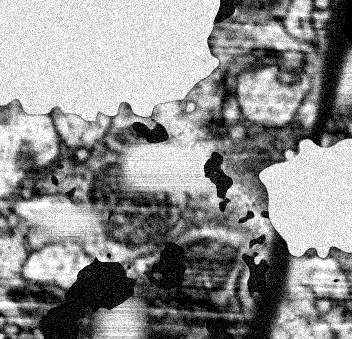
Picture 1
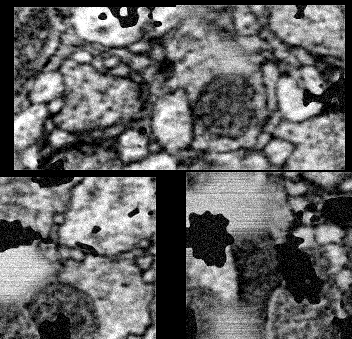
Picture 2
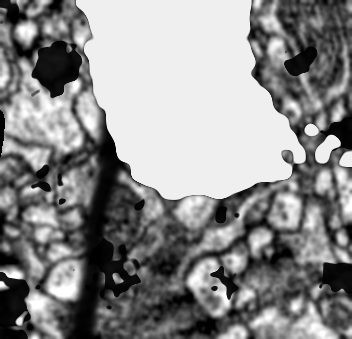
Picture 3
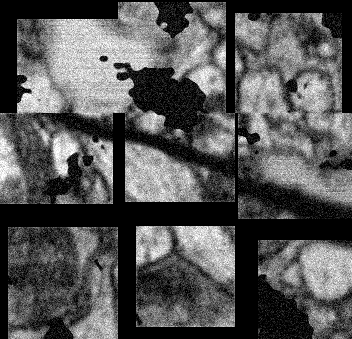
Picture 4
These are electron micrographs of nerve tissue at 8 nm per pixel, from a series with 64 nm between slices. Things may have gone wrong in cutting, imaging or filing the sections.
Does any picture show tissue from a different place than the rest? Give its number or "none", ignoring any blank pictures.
2

